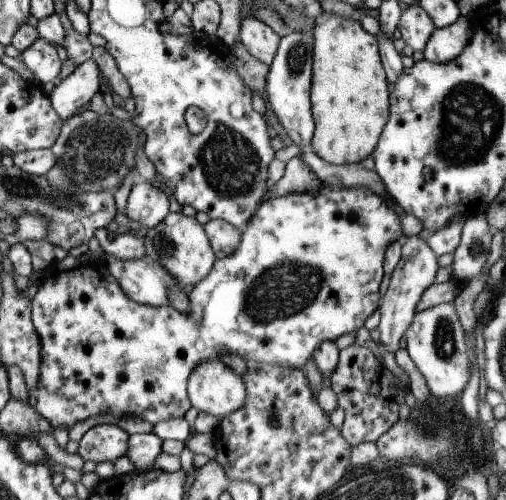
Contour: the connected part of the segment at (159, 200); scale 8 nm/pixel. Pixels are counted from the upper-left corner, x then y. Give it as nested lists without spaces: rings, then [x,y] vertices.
[[[147,181],[131,186],[124,214],[129,221],[134,220],[142,228],[149,229],[168,213],[168,198],[158,188]]]

